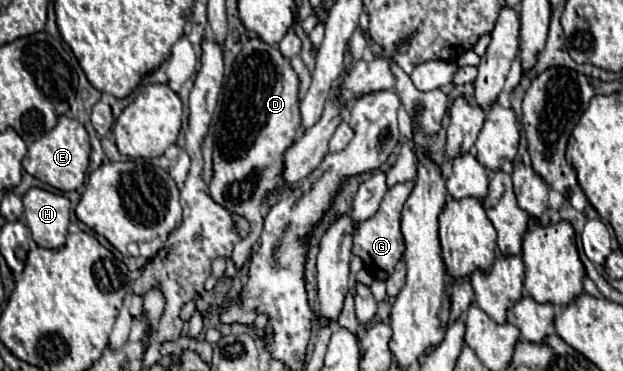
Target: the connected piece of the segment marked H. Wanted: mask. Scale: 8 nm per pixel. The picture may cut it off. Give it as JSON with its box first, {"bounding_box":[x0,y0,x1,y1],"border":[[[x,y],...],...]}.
{"bounding_box":[22,187,70,249],"border":[[[38,187],[30,189],[22,201],[26,225],[32,231],[32,239],[40,247],[50,249],[64,245],[70,223],[70,201],[64,195]]]}

